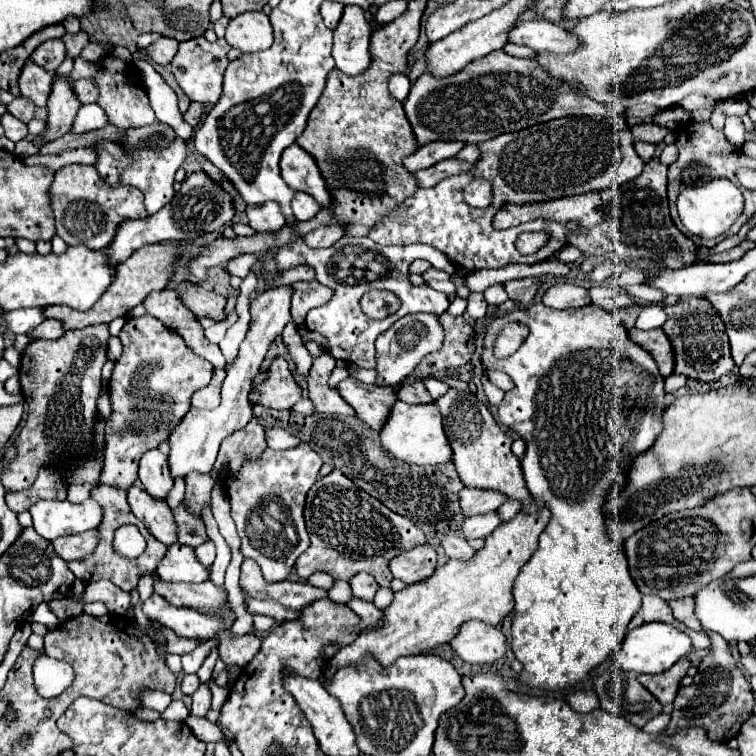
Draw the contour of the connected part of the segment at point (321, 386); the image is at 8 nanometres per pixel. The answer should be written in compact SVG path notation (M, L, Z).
M322 353L314 359L310 379L308 379L308 399L314 403L316 413L334 413L354 417L354 409L340 397L338 391L328 387L328 377L336 367L336 359L328 353Z

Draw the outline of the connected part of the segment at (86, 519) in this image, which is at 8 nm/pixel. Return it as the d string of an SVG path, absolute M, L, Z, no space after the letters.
M92 497L80 505L70 503L68 499L38 501L30 507L30 513L36 533L48 541L94 529L102 521L102 507Z

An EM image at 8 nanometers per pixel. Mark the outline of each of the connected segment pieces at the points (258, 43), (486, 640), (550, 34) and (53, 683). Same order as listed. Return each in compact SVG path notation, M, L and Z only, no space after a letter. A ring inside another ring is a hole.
M248 11L234 17L226 29L226 41L242 51L242 53L254 53L268 49L274 41L272 37L272 25L264 11Z
M468 621L450 641L450 647L470 665L486 665L506 655L506 637L494 625Z
M546 19L516 23L510 31L510 41L548 53L570 53L582 45L576 35Z
M38 657L32 665L32 675L34 675L34 687L38 695L42 695L44 699L58 697L74 681L72 667L66 661L50 657Z

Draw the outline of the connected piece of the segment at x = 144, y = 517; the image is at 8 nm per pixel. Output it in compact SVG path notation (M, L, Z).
M132 485L128 489L128 503L134 517L140 519L158 541L162 541L168 547L178 541L174 515L164 501L160 503L154 497L150 497L144 489Z

